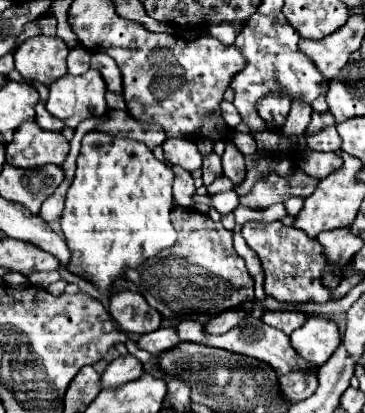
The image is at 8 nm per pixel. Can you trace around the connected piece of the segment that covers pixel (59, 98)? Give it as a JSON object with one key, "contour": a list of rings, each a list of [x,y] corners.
{"contour":[[[94,69],[84,75],[64,75],[50,85],[50,99],[46,109],[62,119],[66,127],[76,127],[82,119],[92,115],[104,115],[106,105],[106,83]]]}

